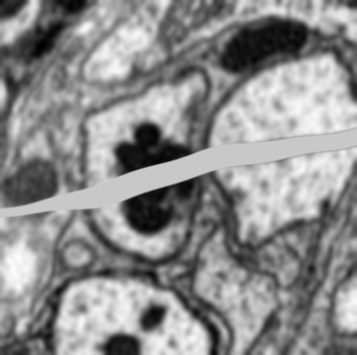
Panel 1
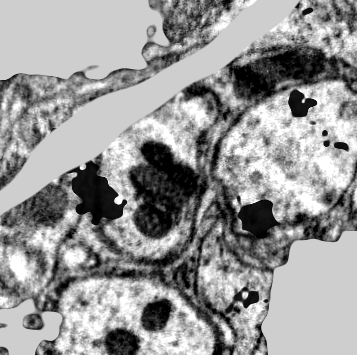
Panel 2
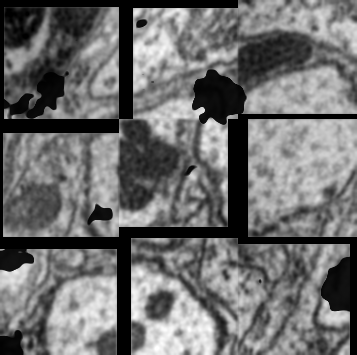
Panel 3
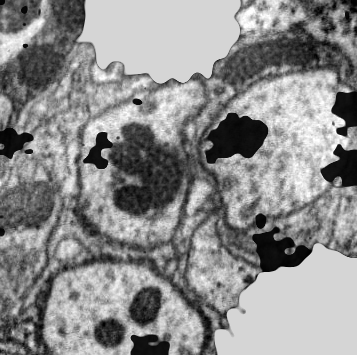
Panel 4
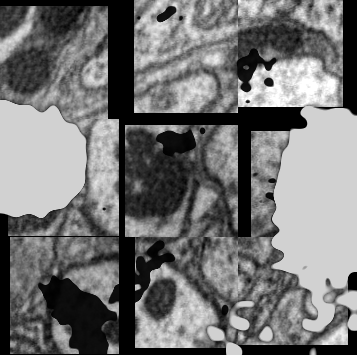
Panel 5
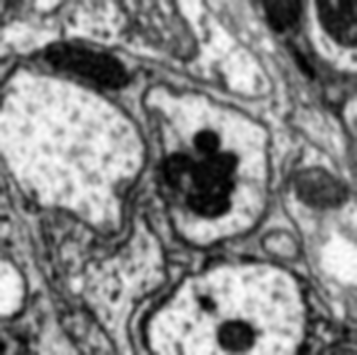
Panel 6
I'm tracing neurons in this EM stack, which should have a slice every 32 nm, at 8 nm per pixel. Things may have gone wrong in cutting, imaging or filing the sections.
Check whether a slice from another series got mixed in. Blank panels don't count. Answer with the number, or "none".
none

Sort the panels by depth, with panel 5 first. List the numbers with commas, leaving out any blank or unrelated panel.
5, 4, 2, 3, 1, 6

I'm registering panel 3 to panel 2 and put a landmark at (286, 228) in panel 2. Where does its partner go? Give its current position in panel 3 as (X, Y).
(288, 220)

